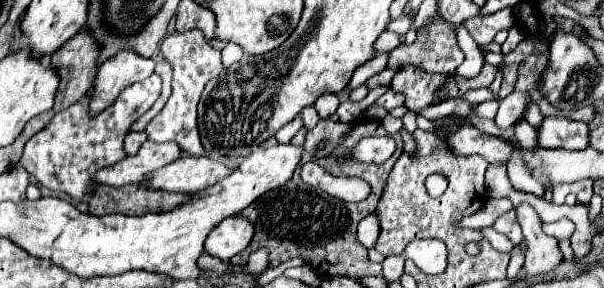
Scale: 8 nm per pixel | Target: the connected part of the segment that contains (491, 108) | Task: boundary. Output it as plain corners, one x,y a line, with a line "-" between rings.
485,101
485,103
479,103
477,113
483,115
483,117
487,117
487,119
494,119
495,115
497,115
498,107
498,101

